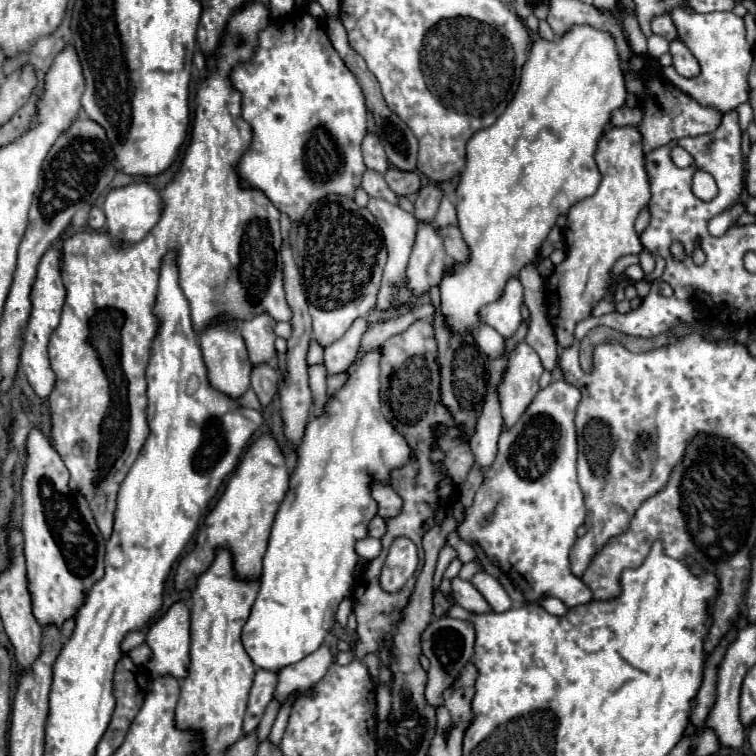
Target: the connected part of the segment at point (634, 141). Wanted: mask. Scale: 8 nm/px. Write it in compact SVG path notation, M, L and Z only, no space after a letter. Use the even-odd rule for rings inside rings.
M612 127L604 131L598 149L596 165L602 175L598 191L570 207L564 229L566 259L556 265L546 281L544 301L548 319L554 327L556 341L564 349L574 341L574 327L578 321L590 317L592 309L612 291L612 267L622 255L640 253L644 247L634 229L640 209L650 201L650 185L644 169L642 139L636 127Z

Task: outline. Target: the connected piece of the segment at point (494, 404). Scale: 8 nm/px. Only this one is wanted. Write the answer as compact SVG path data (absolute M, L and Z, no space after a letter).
M494 359L492 361L492 375L490 375L490 391L486 397L486 403L482 407L482 415L476 423L476 433L470 439L470 449L474 453L476 465L486 471L494 463L494 453L498 453L498 437L502 433L502 415L500 415L500 405L498 405L498 395L496 395L496 385L504 373L506 359Z

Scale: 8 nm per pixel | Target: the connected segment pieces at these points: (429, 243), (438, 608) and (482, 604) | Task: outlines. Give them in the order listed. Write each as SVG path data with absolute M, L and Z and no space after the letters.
M420 223L416 233L416 245L410 255L408 263L408 289L422 297L430 291L430 287L438 285L442 279L442 271L446 267L446 251L442 245L442 239L436 235L436 225Z
M436 591L434 593L434 615L442 617L446 613L446 609L450 607L450 603L452 603L450 597L444 597L440 591Z
M454 577L452 579L452 599L472 611L472 613L486 613L490 611L490 605L484 601L484 597L478 593L478 589L470 583L470 581L464 581L460 577Z

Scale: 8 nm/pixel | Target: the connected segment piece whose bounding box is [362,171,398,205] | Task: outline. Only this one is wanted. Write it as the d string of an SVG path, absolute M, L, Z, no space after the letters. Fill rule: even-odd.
M366 171L366 173L364 173L362 189L364 189L370 197L378 197L378 199L390 201L392 205L396 205L396 203L398 203L396 193L386 185L384 177L382 177L380 173L376 173L376 171Z

